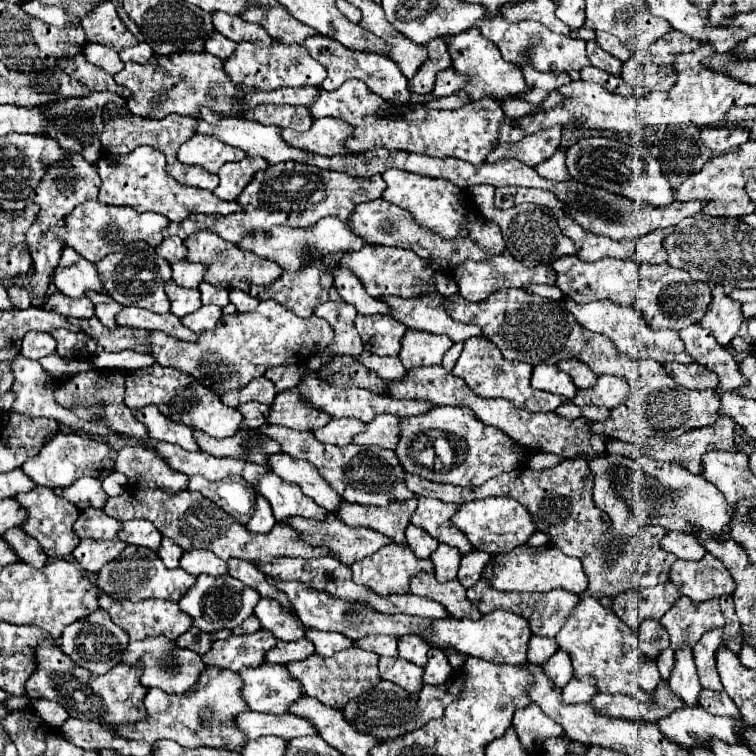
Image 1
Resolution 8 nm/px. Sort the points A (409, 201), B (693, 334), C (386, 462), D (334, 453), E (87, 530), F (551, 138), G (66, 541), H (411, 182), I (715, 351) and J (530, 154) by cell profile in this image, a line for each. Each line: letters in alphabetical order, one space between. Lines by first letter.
A H
B I
C D
E
F J
G

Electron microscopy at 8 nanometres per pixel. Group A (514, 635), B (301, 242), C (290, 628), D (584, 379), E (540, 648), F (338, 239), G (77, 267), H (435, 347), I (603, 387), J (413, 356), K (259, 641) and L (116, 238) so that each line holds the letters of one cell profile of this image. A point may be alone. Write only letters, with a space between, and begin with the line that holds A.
A
B F
C
D
E
G
H J
I
K
L

